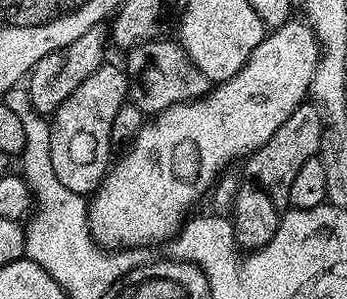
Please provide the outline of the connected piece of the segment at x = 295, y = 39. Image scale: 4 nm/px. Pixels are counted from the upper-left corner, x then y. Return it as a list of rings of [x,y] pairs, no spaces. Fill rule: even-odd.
[[[292,17],[264,36],[236,77],[217,84],[200,99],[172,105],[143,122],[140,133],[121,152],[122,160],[107,170],[105,179],[89,200],[90,232],[95,243],[107,249],[146,249],[149,243],[165,244],[173,239],[193,212],[190,210],[201,201],[202,194],[205,191],[207,194],[229,168],[226,166],[237,164],[251,151],[260,149],[309,96],[319,54],[314,30],[301,18]]]

